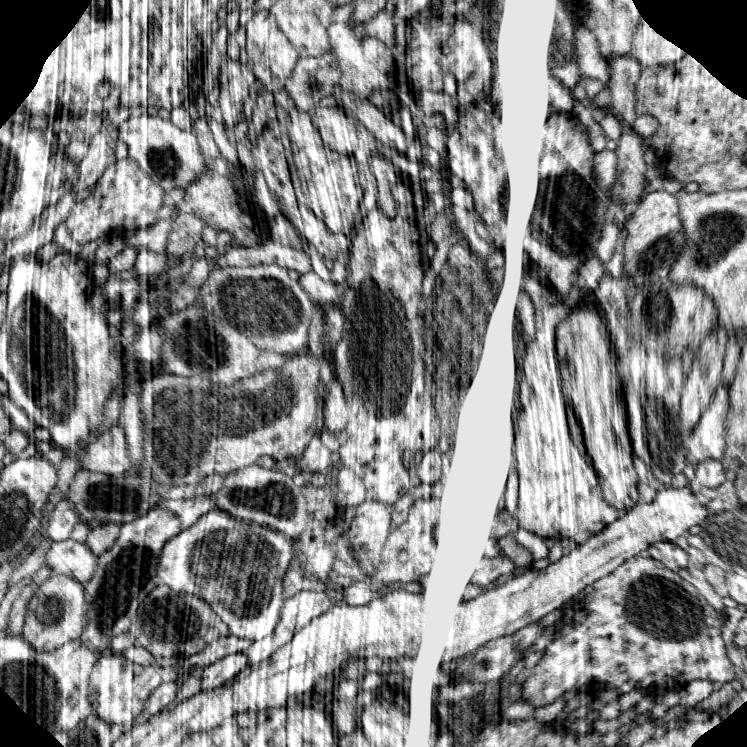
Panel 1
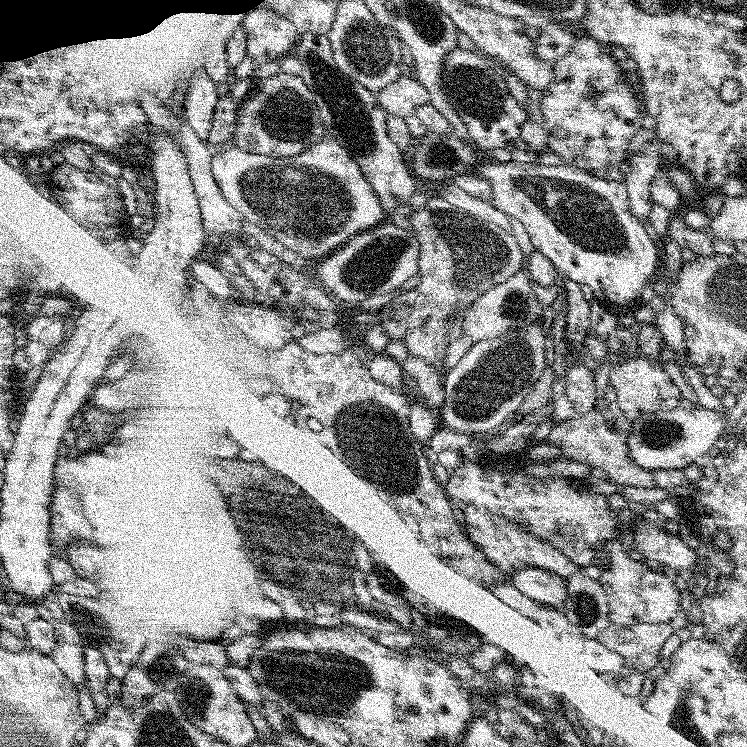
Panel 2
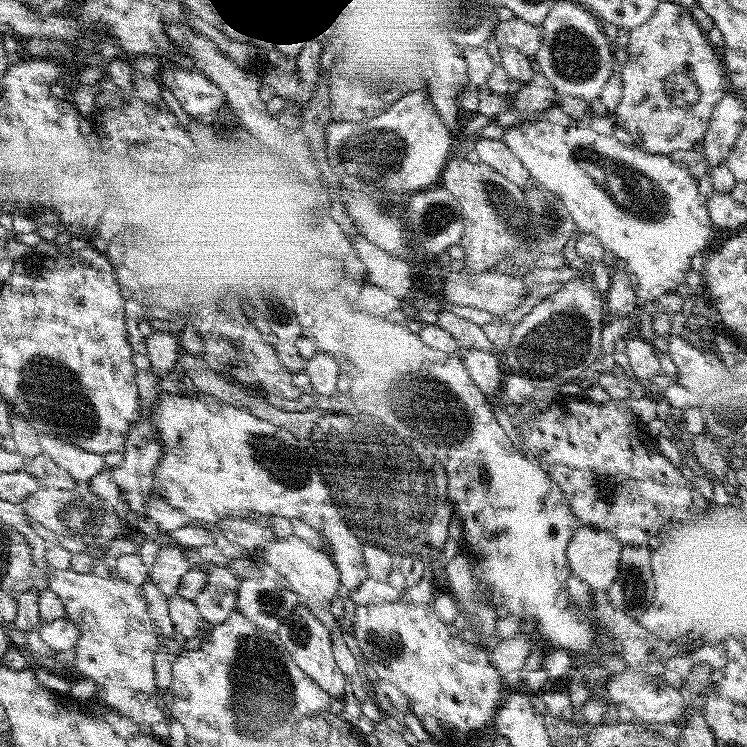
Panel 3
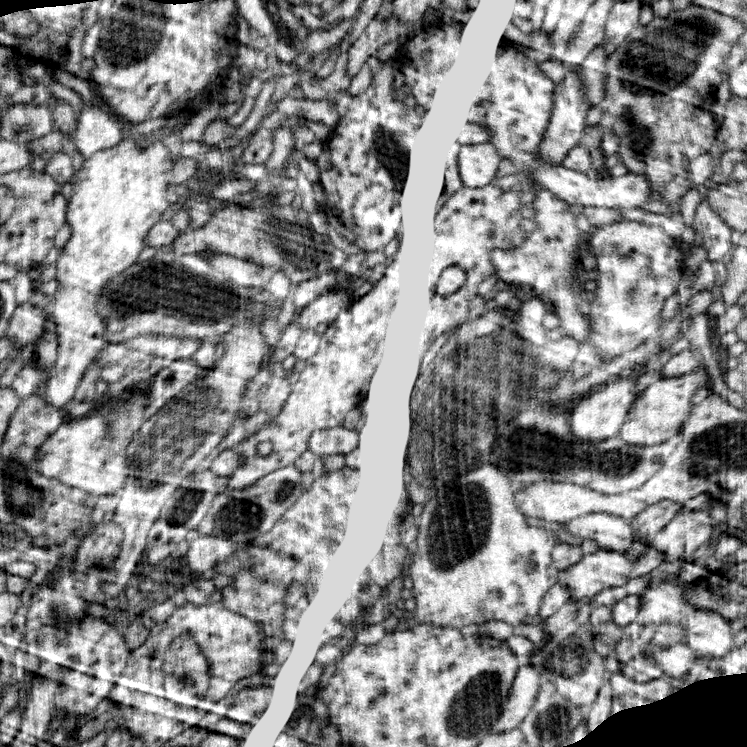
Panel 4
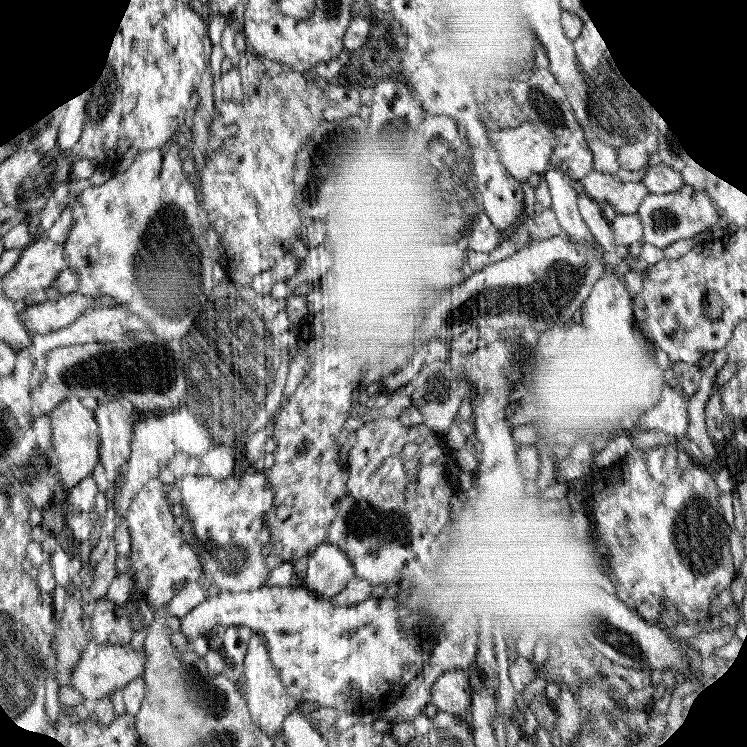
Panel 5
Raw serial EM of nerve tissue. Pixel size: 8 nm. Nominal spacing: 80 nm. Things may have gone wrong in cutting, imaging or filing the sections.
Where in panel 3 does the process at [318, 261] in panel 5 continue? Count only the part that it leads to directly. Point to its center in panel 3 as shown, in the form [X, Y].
[323, 369]

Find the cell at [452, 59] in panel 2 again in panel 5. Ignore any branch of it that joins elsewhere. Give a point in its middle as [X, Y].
[687, 213]

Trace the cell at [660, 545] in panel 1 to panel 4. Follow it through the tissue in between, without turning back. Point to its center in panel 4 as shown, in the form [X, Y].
[526, 684]

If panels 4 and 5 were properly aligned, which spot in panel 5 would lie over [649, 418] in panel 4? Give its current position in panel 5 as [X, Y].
[72, 429]

